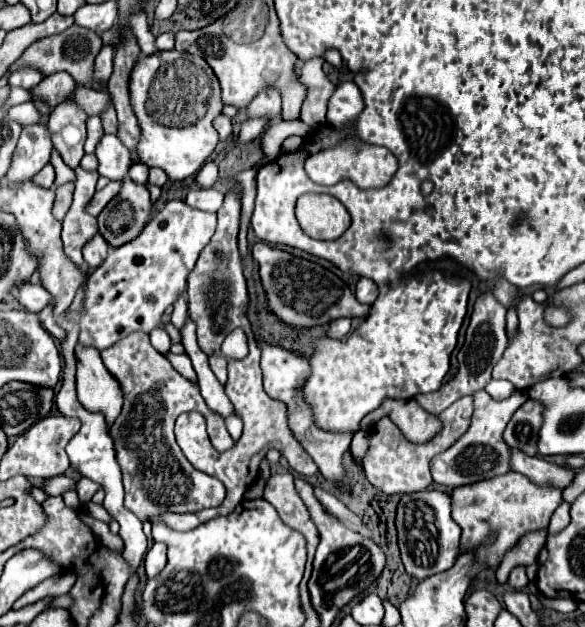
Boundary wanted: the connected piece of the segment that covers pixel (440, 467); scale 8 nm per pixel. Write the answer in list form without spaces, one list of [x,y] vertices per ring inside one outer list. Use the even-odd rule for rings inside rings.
[[[485,390],[473,394],[475,412],[473,412],[471,426],[449,450],[437,454],[431,460],[433,482],[437,482],[441,486],[447,486],[447,488],[457,488],[457,486],[473,484],[473,482],[479,482],[479,480],[487,480],[487,478],[495,478],[495,476],[511,472],[509,470],[509,452],[511,452],[511,448],[505,444],[503,432],[505,432],[507,422],[513,416],[513,412],[525,400],[527,400],[527,392],[519,392],[519,390],[503,402],[493,400]]]

